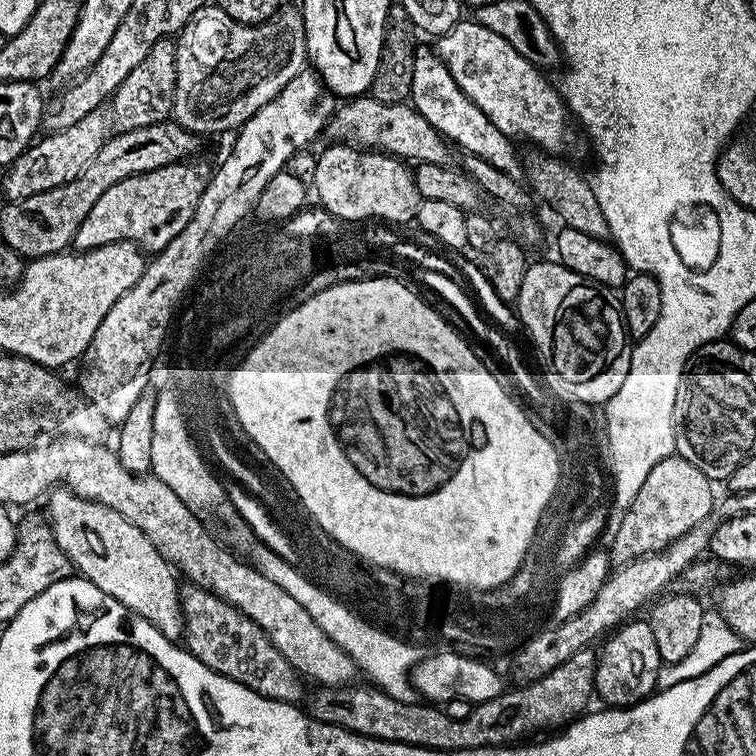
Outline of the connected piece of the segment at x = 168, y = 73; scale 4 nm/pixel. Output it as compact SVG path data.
M165 38L150 46L150 54L146 54L146 58L142 58L142 62L138 62L138 66L130 70L130 74L126 74L126 82L122 82L122 86L118 86L118 90L113 94L110 109L112 108L115 127L125 132L169 119L172 115L175 89L176 42L175 39Z

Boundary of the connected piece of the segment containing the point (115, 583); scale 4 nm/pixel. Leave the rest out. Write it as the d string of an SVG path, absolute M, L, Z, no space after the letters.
M57 486L47 493L47 523L56 545L68 556L73 569L89 580L102 594L110 594L134 616L150 622L164 637L176 642L184 635L184 619L180 609L180 589L174 569L146 538L117 510L76 496L70 489Z

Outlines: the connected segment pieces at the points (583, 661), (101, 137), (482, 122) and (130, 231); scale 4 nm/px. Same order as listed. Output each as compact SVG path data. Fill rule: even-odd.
M591 647L583 648L582 650L578 650L578 654L574 654L574 658L570 658L566 663L562 666L558 666L554 670L550 670L550 674L546 674L542 678L538 678L537 680L525 683L523 686L516 686L520 688L516 688L511 692L511 690L505 690L500 693L499 696L495 696L494 698L490 698L486 702L482 702L481 704L477 704L470 710L470 714L466 714L466 718L462 718L459 720L458 718L450 718L450 714L446 714L443 710L443 707L437 706L432 702L413 702L411 704L407 704L406 702L402 702L401 700L395 700L394 698L390 698L386 695L386 693L380 691L379 688L375 686L367 686L368 688L356 688L357 686L345 686L343 688L326 688L321 687L319 689L320 693L317 694L316 697L312 700L312 708L310 707L310 715L314 720L320 720L324 724L333 724L334 726L338 726L339 728L344 728L347 732L357 732L359 736L373 736L376 740L389 740L390 742L394 742L395 744L409 744L410 746L414 746L415 748L429 748L430 750L438 750L441 754L448 754L448 752L452 752L452 754L458 754L462 750L474 750L475 748L499 748L501 745L504 746L512 746L517 742L523 741L525 738L523 736L528 736L531 732L544 732L547 728L556 728L559 729L561 726L567 725L569 722L585 715L589 711L590 705L588 703L591 700L594 700L594 689L596 686L596 665L598 663L597 653L592 653L593 649Z
M103 111L91 112L82 118L82 122L74 122L61 132L45 135L45 140L37 139L12 164L8 165L4 176L4 200L11 202L30 198L33 194L42 194L46 190L54 190L54 186L62 186L82 174L90 162L94 162L94 154L104 145L110 135L110 120Z
M420 46L416 49L410 103L445 140L457 149L460 147L461 153L482 158L490 162L490 166L498 166L498 170L502 170L504 174L515 177L521 175L522 156L521 153L516 153L516 148L512 145L515 143L506 134L502 134L502 130L498 130L498 126L494 126L494 122L490 122L490 118L486 118L486 114L482 114L482 110L474 106L474 102L470 102L470 98L460 89L458 82L454 82L450 70L431 47Z
M192 162L167 164L153 172L126 178L110 186L110 190L94 202L90 214L86 214L82 226L78 226L78 234L74 234L71 247L81 253L119 240L131 240L145 253L161 252L175 236L182 234L190 222L198 206L198 198L202 198L205 183L206 172L195 168Z

